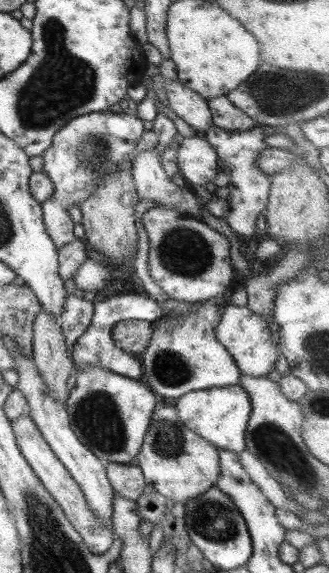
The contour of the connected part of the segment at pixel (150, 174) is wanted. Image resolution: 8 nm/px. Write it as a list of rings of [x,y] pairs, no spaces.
[[[153,149],[138,152],[132,158],[130,173],[139,198],[157,201],[156,207],[167,207],[200,220],[197,195],[188,187],[180,189],[168,181]]]

